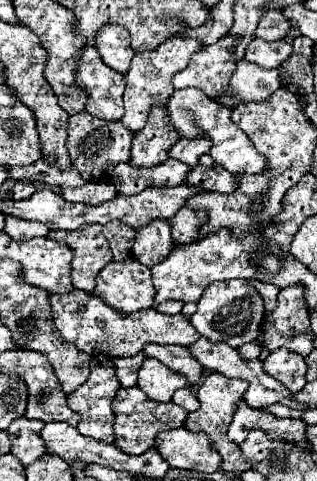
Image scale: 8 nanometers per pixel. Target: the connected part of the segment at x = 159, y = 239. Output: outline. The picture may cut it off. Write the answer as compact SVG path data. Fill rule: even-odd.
M153 219L149 225L137 229L135 233L135 243L133 243L133 257L147 265L153 267L155 263L163 261L171 253L171 225L167 219Z

